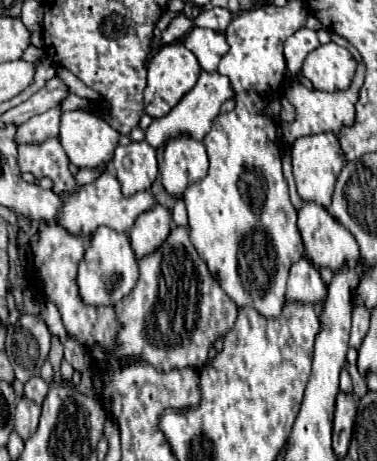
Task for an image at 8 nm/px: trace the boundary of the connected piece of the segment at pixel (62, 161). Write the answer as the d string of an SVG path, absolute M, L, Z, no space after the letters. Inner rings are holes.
M57 137L43 143L19 145L19 167L23 173L33 173L35 179L49 177L55 193L75 193L81 187L69 171L69 159Z

